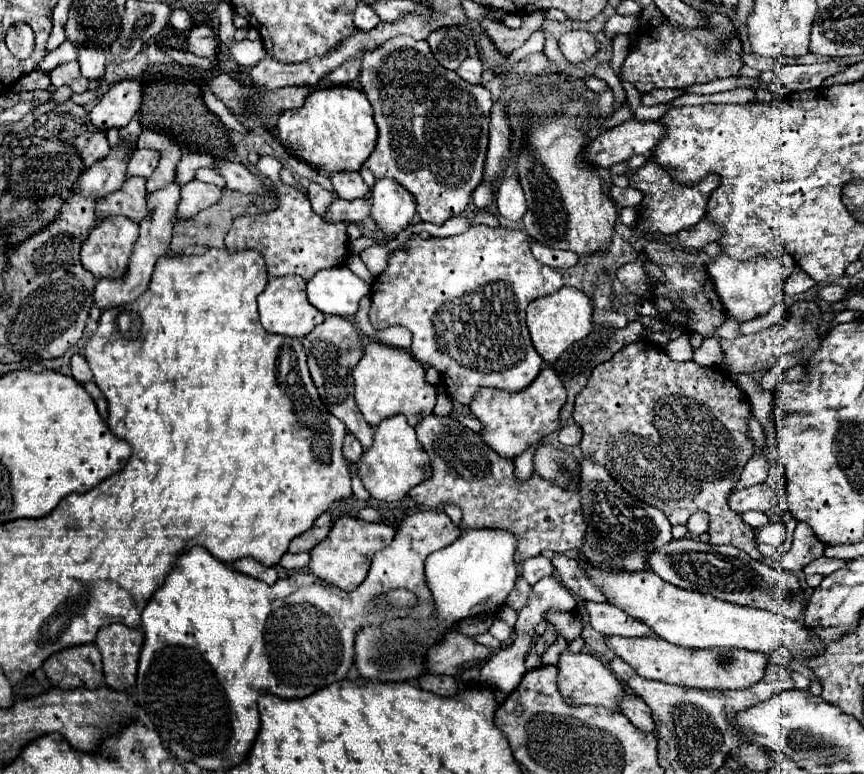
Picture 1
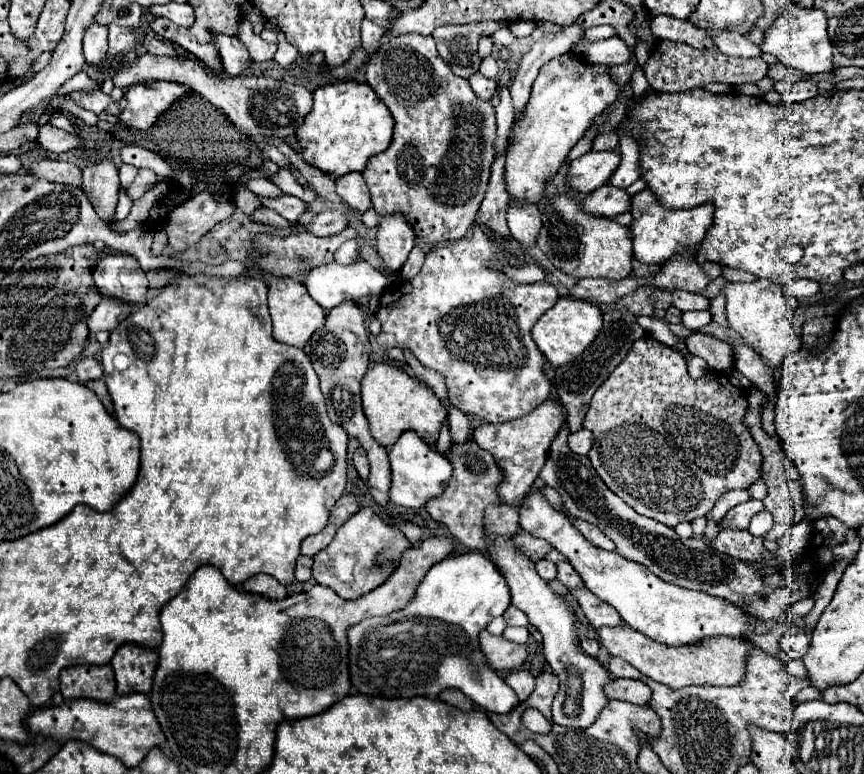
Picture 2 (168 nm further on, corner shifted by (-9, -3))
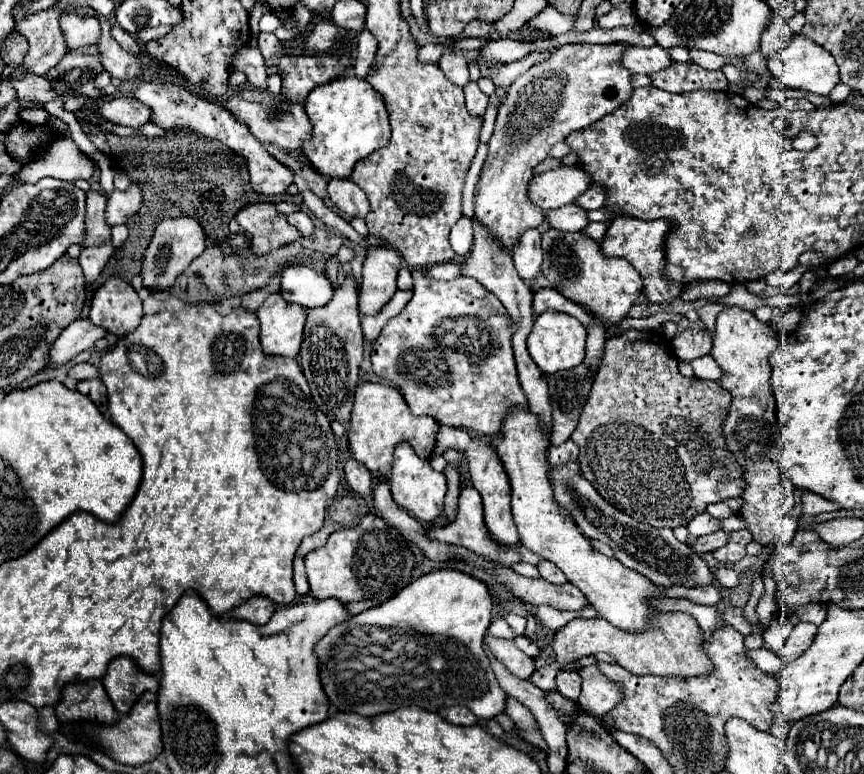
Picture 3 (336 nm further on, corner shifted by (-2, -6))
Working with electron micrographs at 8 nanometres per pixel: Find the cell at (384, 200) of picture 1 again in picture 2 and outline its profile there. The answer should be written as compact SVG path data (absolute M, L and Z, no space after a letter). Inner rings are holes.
M400 213L382 217L376 239L378 239L376 249L384 259L386 267L390 267L392 271L402 269L410 249L416 245L416 233L412 231L408 219L404 219L404 215Z

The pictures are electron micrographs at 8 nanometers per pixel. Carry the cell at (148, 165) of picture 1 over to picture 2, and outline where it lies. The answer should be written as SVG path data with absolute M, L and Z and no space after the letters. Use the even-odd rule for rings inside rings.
M138 169L138 175L136 175L136 179L132 181L132 185L128 187L128 195L136 201L136 199L140 199L154 183L156 183L156 173L152 171L152 169Z

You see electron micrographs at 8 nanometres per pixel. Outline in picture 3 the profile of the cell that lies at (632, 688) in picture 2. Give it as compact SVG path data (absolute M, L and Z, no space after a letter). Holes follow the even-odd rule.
M597 666L581 668L579 676L583 678L583 690L577 702L589 714L605 716L621 700L621 692L617 690L617 686L613 686L613 682L607 680L597 670Z

